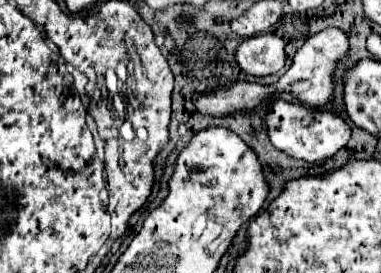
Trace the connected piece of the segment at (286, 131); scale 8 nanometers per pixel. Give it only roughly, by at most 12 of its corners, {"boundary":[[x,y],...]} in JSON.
{"boundary":[[269,110],[269,138],[293,158],[331,158],[351,136],[331,112]]}

